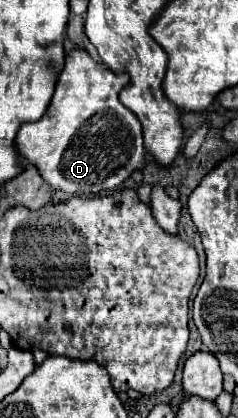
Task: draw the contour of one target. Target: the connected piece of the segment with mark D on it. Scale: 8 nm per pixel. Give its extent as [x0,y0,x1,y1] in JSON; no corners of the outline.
[16,49,146,195]

